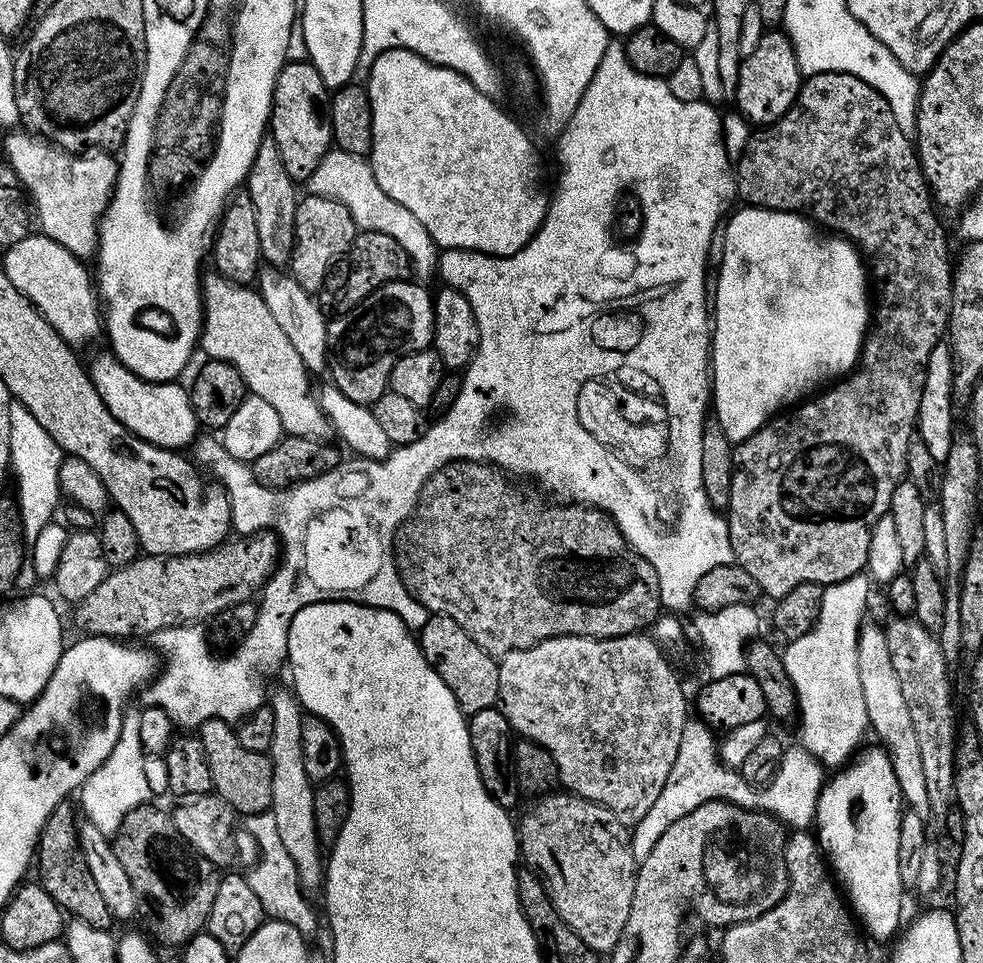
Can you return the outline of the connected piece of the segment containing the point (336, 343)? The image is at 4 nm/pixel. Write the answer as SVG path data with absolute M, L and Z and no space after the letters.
M415 279L391 280L378 290L374 290L358 306L349 312L341 312L328 320L328 359L330 361L331 383L336 385L350 402L373 405L382 394L389 391L388 379L394 362L411 352L420 352L432 343L434 330L434 310L432 309L433 293L427 292L423 283Z

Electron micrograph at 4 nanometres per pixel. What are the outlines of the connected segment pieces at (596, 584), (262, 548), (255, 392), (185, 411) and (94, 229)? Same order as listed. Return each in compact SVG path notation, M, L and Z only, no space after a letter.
M456 461L446 468L439 468L424 483L416 508L396 531L394 555L396 570L400 573L400 581L406 586L408 593L417 600L429 613L449 616L482 646L493 658L505 656L508 652L529 648L549 640L555 636L592 636L596 640L611 640L614 636L629 636L653 623L661 611L659 588L656 572L650 562L640 557L631 545L624 541L624 536L616 528L615 522L597 507L587 507L580 502L556 502L553 508L547 508L536 500L527 500L512 489L511 479L496 465L484 464L480 461Z
M271 531L254 532L251 536L236 538L225 542L209 552L195 552L185 556L150 556L141 554L134 562L109 571L102 582L98 582L94 594L86 594L84 600L75 605L76 620L80 623L81 633L109 638L132 638L128 636L148 636L163 628L174 628L177 624L196 624L215 618L222 610L252 600L257 590L272 575L282 556L282 545Z
M215 274L205 275L202 280L202 327L200 330L200 338L198 341L199 347L204 347L204 356L213 360L221 360L230 366L234 366L234 370L238 370L238 374L242 374L244 379L245 389L251 395L262 398L262 402L266 402L273 408L274 414L278 414L278 422L281 429L289 436L311 436L313 438L324 438L329 435L330 425L327 416L320 408L320 401L314 395L314 388L308 385L310 373L308 368L302 362L302 358L298 358L298 350L294 350L294 346L290 346L290 338L286 338L286 334L282 334L282 326L278 326L278 321L274 319L274 314L270 314L270 306L266 306L266 302L260 297L259 291L255 287L245 286L243 284L231 284L229 280L224 280L222 277Z
M111 350L98 353L92 364L87 365L87 370L106 410L110 410L110 414L114 414L114 418L138 438L159 448L173 450L184 450L188 443L189 447L197 439L196 415L192 409L192 397L185 385L183 388L180 382L144 380L131 372Z
M20 131L7 133L8 160L21 180L19 183L23 191L30 197L35 219L39 227L41 224L43 235L66 246L66 250L76 257L95 257L100 219L104 217L104 211L112 200L112 190L116 187L117 157L104 150L73 154L31 131Z

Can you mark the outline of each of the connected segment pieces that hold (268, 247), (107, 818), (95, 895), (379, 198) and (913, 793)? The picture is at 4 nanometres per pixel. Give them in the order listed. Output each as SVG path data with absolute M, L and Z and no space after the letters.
M265 138L258 146L258 154L248 171L246 191L250 202L254 202L254 214L258 214L258 242L260 254L269 265L284 266L291 261L294 242L294 214L298 203L296 196L297 181L286 174L282 166L282 154L278 154L276 143Z
M125 711L122 730L118 734L118 742L114 750L110 750L110 758L90 774L79 789L80 804L84 807L87 823L105 834L114 834L120 828L120 823L130 814L130 810L145 807L146 774L144 773L145 754L138 742L139 711Z
M65 802L49 814L44 823L44 831L40 833L38 845L38 864L40 860L39 887L45 888L54 898L54 902L69 917L77 916L81 925L92 930L108 930L114 924L110 910L106 910L106 901L98 890L98 885L90 878L90 870L84 861L84 853L80 850L78 839L78 820L72 817L71 803Z
M333 147L331 152L324 155L322 162L318 162L318 170L310 174L306 188L313 196L329 196L342 202L342 206L350 210L359 231L390 234L390 238L394 238L394 242L398 242L398 246L406 250L411 271L421 281L428 282L431 276L437 275L438 249L426 226L422 226L422 222L418 222L418 218L414 218L414 214L410 214L410 210L402 206L402 202L394 202L394 198L390 198L390 194L386 194L386 190L378 186L378 178L365 157Z
M861 623L860 635L856 637L854 661L856 672L866 706L866 712L873 726L882 732L892 769L896 781L899 783L903 803L912 811L923 818L929 817L929 794L926 791L926 778L923 777L922 754L919 753L917 736L909 723L909 711L906 710L902 699L902 690L899 689L898 678L895 677L894 668L890 663L890 650L886 650L886 634L878 623Z

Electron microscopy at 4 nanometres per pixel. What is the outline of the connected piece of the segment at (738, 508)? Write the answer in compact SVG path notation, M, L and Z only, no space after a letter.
M819 72L807 77L801 83L800 92L790 110L786 110L786 114L782 114L782 118L778 118L775 124L753 132L756 133L749 138L740 161L737 159L734 164L739 199L744 199L743 203L753 208L798 212L823 226L829 233L843 236L849 244L858 249L870 277L871 291L874 293L874 323L864 337L859 361L851 373L845 375L835 386L825 387L819 394L797 403L791 410L781 411L771 417L757 432L750 434L750 438L739 441L732 449L732 481L730 498L726 505L726 519L733 558L742 570L746 570L746 574L750 574L750 578L754 578L757 589L763 595L765 592L766 595L772 596L771 598L779 598L790 594L790 590L803 584L837 584L851 576L859 576L867 569L872 527L878 522L878 518L889 515L890 494L894 494L894 486L898 486L905 475L907 446L910 436L917 431L916 419L920 413L930 350L934 350L934 346L945 339L948 331L948 314L952 310L953 265L950 263L950 256L948 260L948 240L944 237L944 228L940 225L939 214L936 213L938 208L932 199L932 189L920 169L920 157L916 154L913 141L909 133L904 132L902 126L898 126L898 118L894 118L894 110L890 110L886 98L882 98L882 94L874 90L874 86L862 82L862 78L845 72Z

